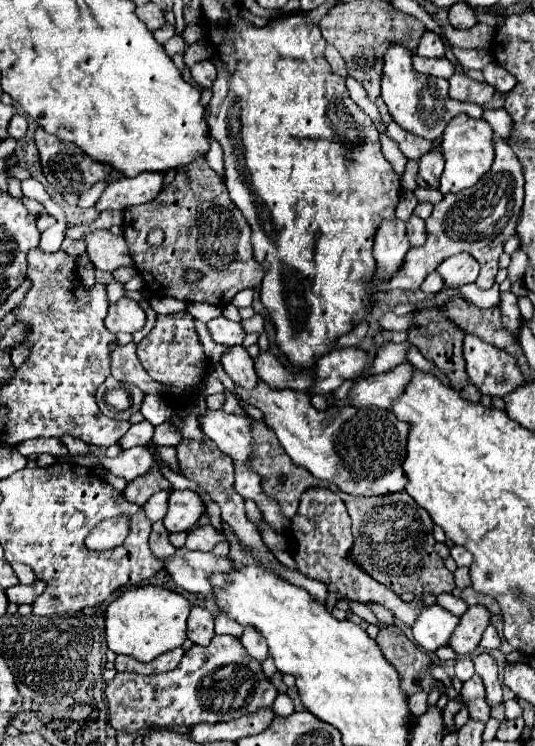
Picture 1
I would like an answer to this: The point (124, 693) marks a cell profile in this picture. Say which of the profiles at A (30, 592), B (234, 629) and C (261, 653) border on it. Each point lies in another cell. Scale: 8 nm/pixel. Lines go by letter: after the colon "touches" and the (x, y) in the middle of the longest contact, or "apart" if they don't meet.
A: apart
B: touches (228, 635)
C: touches (248, 653)

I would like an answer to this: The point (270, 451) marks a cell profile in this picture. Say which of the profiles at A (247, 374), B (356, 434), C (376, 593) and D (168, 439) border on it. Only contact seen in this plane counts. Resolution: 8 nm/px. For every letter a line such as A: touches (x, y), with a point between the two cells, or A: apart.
A: apart
B: touches (290, 457)
C: touches (301, 496)
D: apart

